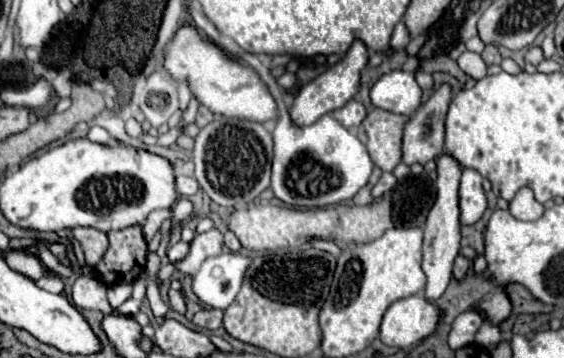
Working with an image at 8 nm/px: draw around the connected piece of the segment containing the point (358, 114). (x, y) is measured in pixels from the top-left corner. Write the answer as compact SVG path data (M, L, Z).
M349 100L343 108L331 112L331 116L333 116L335 120L339 120L339 122L341 122L345 128L349 128L349 130L357 128L357 126L363 122L365 114L367 114L367 112L365 112L365 108L363 108L363 104L361 104L359 100Z

